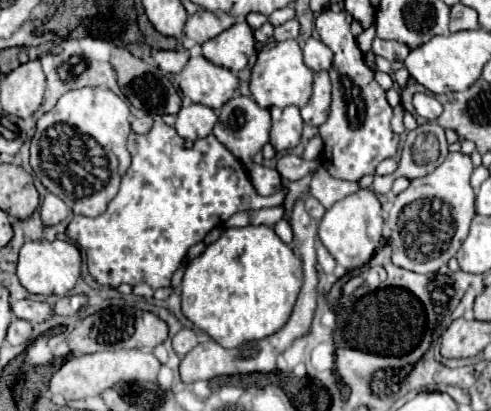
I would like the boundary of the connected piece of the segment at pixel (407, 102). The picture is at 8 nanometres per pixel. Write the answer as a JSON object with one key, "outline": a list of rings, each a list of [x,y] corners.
{"outline":[[[412,82],[412,84],[408,84],[402,92],[400,92],[400,96],[402,96],[402,106],[404,106],[404,110],[408,110],[408,112],[412,112],[414,114],[414,118],[418,118],[418,114],[416,114],[416,110],[414,110],[414,106],[412,106],[412,94],[414,92],[422,92],[424,88],[420,86],[420,84],[416,84],[416,82]]]}

